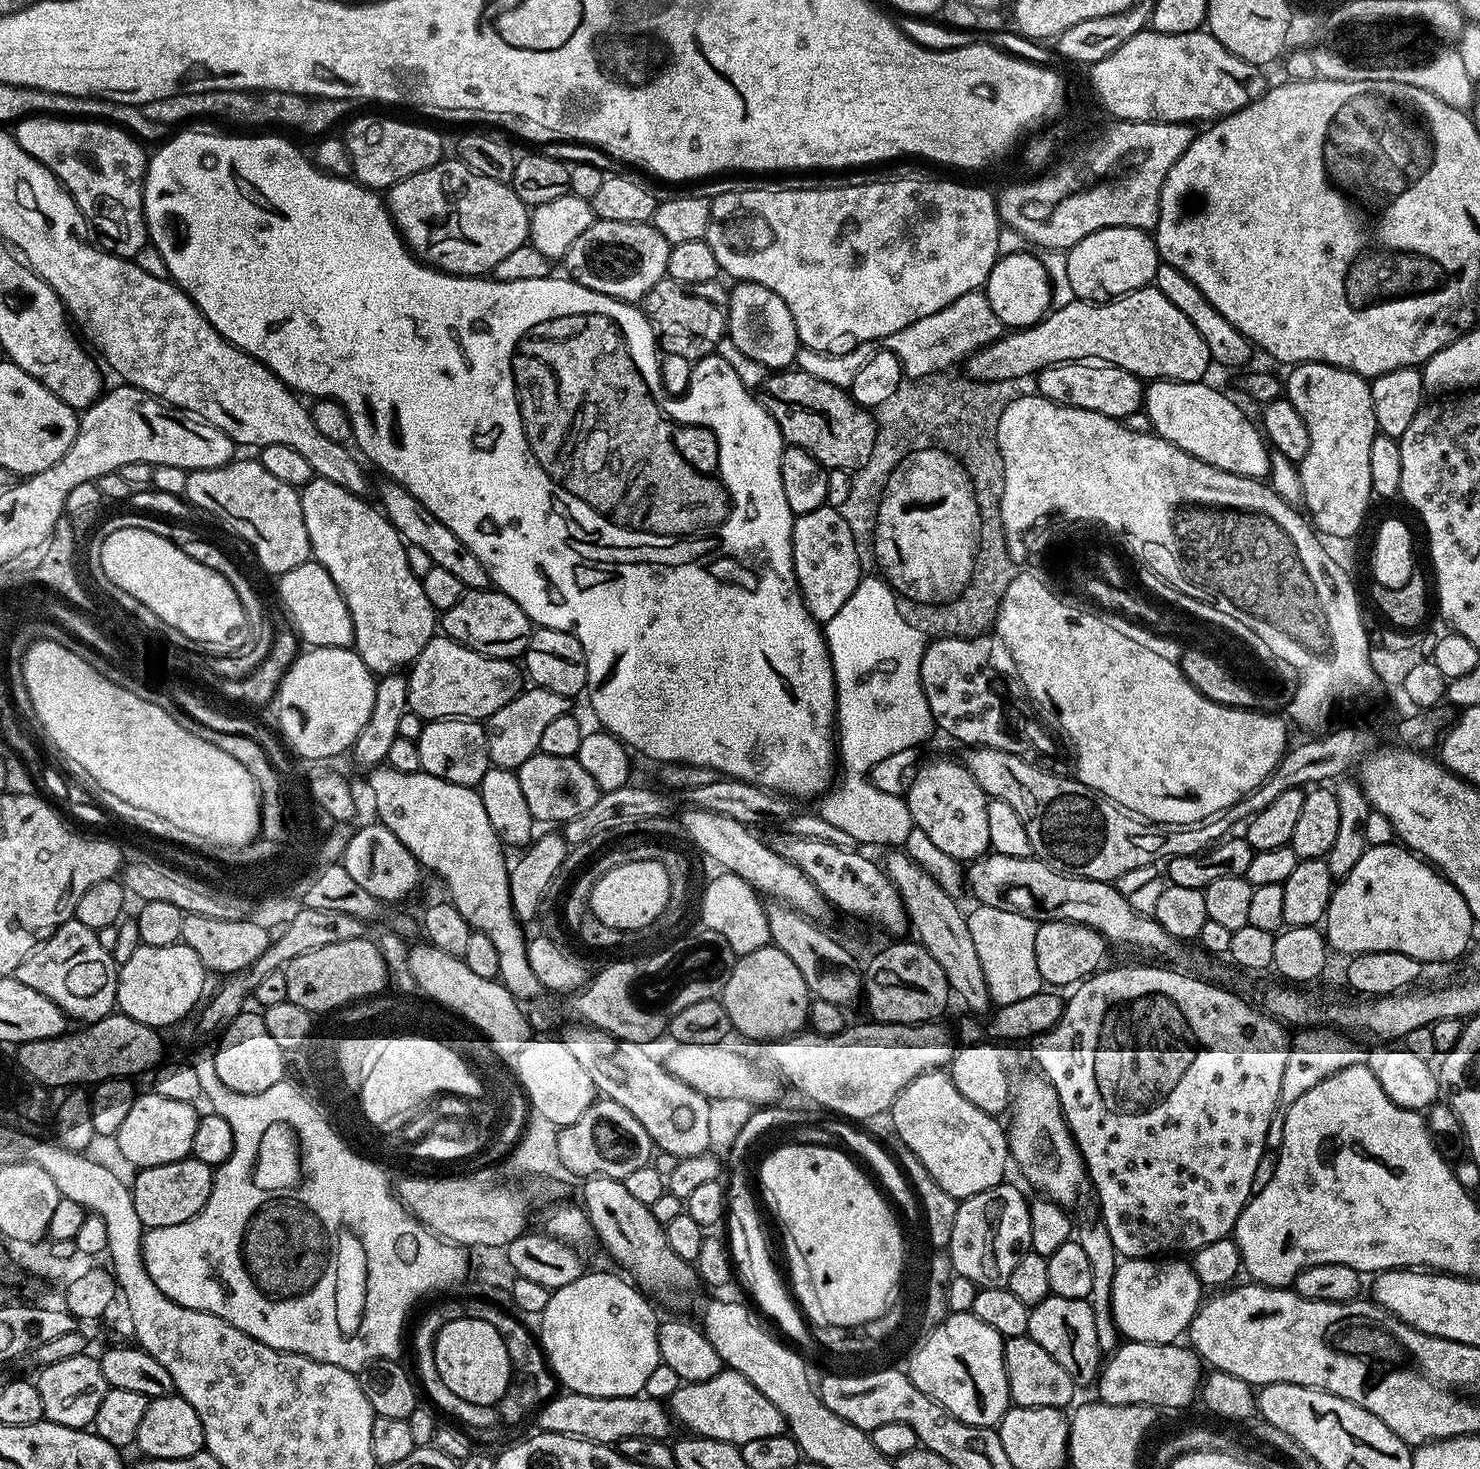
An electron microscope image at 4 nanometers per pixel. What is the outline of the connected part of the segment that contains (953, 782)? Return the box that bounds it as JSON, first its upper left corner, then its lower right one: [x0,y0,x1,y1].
[906,759,990,862]

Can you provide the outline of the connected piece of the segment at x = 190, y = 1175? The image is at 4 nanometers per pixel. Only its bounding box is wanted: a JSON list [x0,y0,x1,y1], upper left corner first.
[131,1156,213,1229]

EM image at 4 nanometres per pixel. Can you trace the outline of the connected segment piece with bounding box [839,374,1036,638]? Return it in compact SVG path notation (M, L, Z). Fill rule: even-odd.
M960 374L953 380L948 378L925 378L919 382L901 382L898 390L882 402L882 406L874 409L876 417L876 441L870 458L863 466L855 469L850 486L850 498L842 502L839 508L842 518L846 518L846 526L850 526L850 534L854 534L854 550L858 553L858 562L861 566L876 564L876 523L878 522L878 510L884 497L884 482L889 472L897 468L901 460L906 459L910 452L917 452L929 446L944 449L966 470L966 474L972 483L972 489L978 502L978 514L980 515L980 533L976 539L976 557L972 567L972 576L960 593L945 599L943 602L933 603L932 608L924 612L928 620L920 620L921 605L915 600L897 599L898 614L914 626L925 638L939 638L941 636L970 636L979 637L987 627L993 625L996 612L1000 609L1000 600L1009 582L1016 577L1018 571L1017 561L1008 557L1004 528L1000 524L1000 507L1002 506L1002 490L1004 489L1004 463L998 450L998 422L1002 418L1002 410L1010 406L1010 402L1017 400L1019 396L1033 395L1035 376L1023 376L1022 378L1010 378L998 382L982 382L981 380L969 380L967 375Z

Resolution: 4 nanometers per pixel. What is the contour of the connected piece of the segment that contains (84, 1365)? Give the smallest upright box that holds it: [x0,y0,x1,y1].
[34,1354,108,1428]

